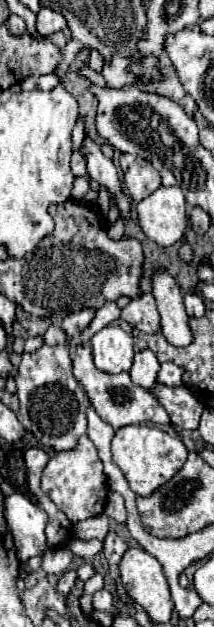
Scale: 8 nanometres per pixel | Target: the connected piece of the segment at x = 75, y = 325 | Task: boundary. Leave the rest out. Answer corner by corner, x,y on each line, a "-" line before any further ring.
82,309
82,311
78,311
78,313
70,313
70,315
66,315
64,321
62,321
62,329
66,331
68,337
72,337
72,335
80,333
84,327
88,327
88,323
90,323
92,317
94,317
94,313
96,313
94,309

